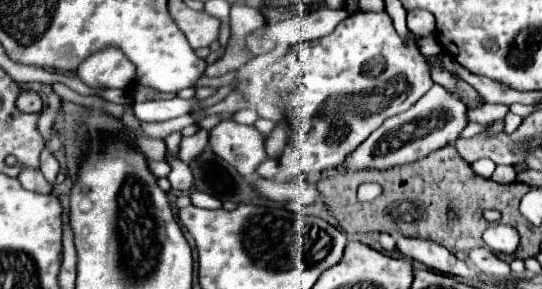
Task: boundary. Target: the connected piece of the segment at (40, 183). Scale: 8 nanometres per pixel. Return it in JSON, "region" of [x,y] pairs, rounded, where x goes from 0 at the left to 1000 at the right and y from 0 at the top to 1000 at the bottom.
{"region":[[[44,585],[33,619],[37,619],[41,647],[52,661],[66,661],[66,668],[92,668],[96,661],[96,640],[81,619],[81,606],[70,585]]]}

